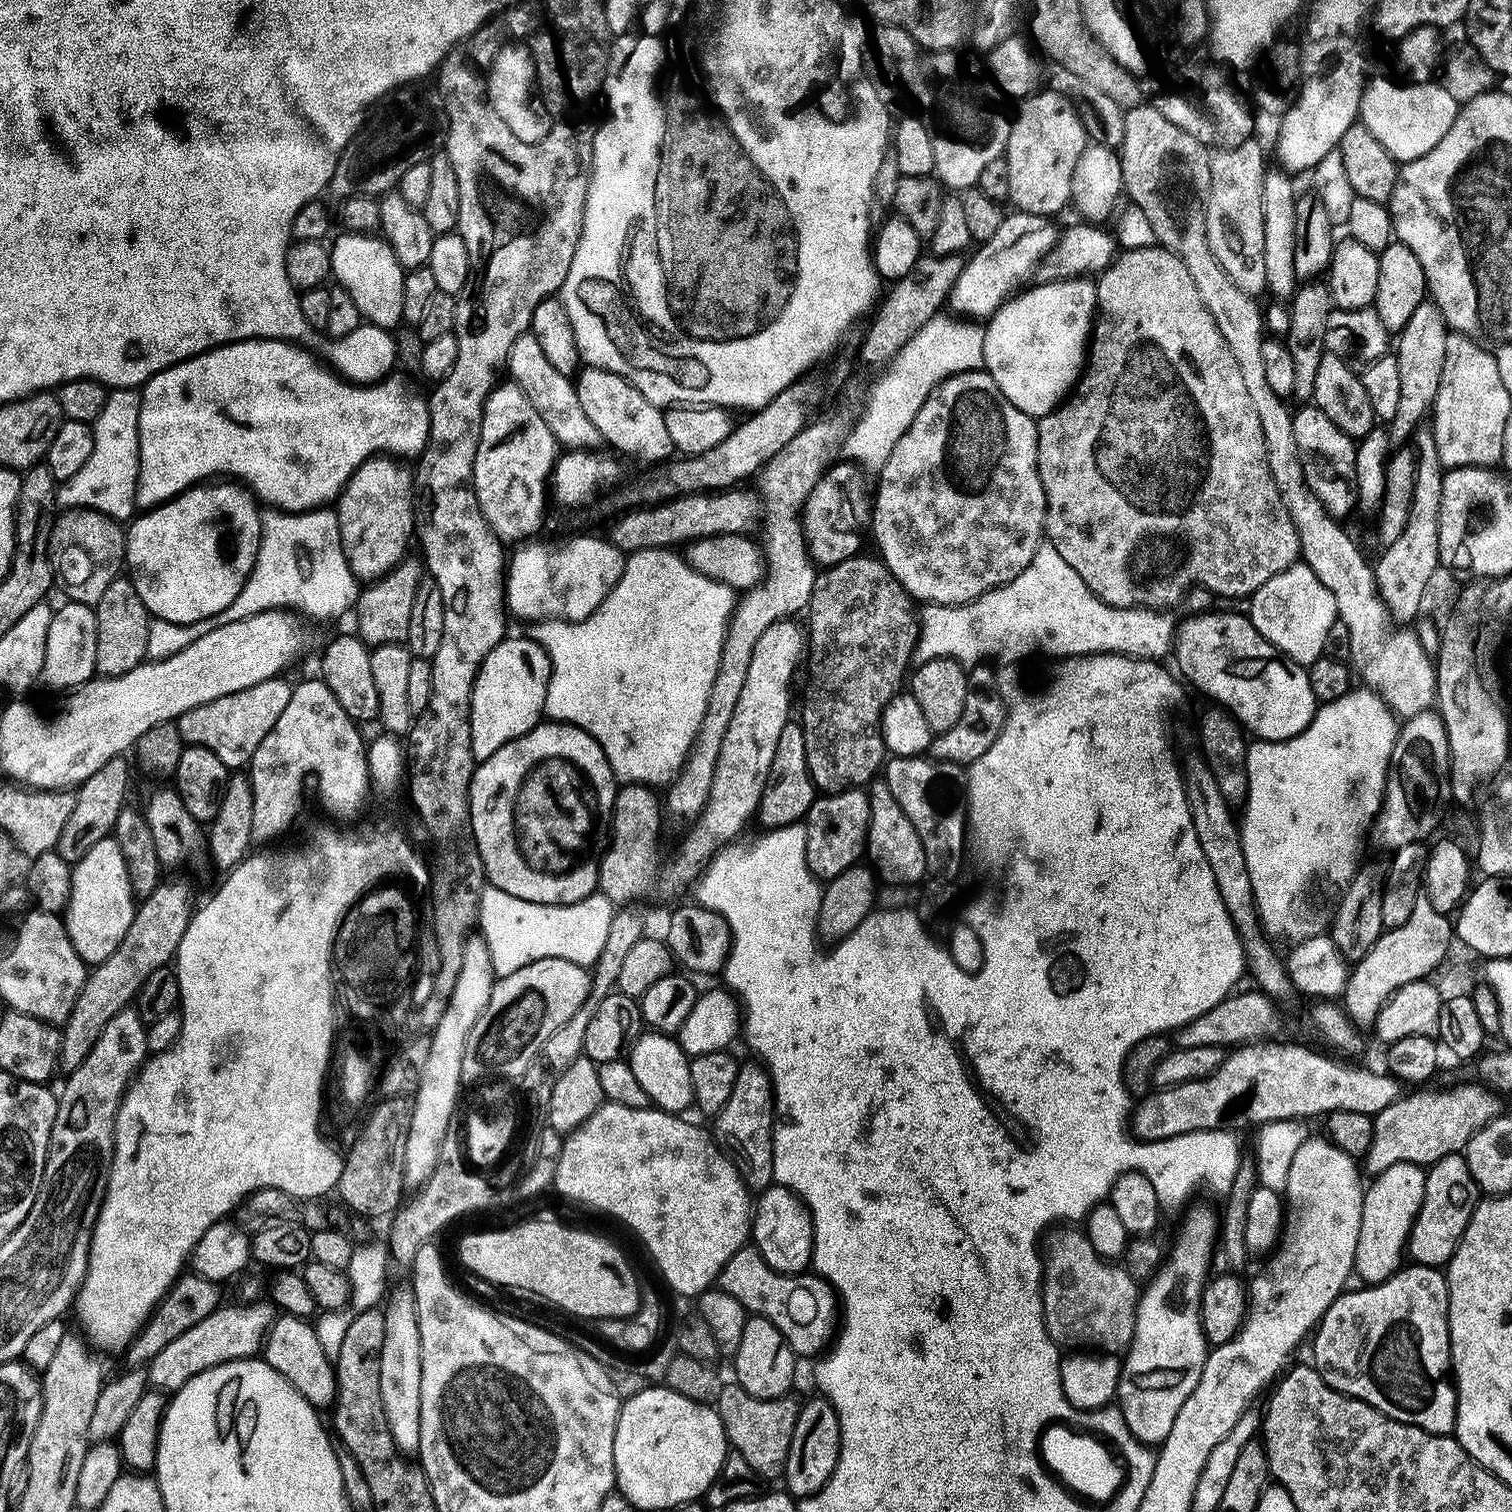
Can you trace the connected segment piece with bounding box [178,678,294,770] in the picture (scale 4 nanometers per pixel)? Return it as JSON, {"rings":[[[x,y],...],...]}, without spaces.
{"rings":[[[284,678],[267,680],[250,690],[242,690],[238,694],[230,694],[226,698],[218,698],[198,710],[190,710],[186,715],[181,716],[178,721],[178,727],[185,745],[204,747],[206,750],[213,751],[229,770],[247,769],[251,765],[259,746],[262,745],[266,736],[277,725],[282,714],[285,713],[286,708],[290,704],[293,689],[293,685],[288,685]]]}

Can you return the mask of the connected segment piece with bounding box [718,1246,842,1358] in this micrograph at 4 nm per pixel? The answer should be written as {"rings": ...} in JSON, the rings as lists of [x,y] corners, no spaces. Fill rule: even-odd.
{"rings":[[[745,1246],[738,1250],[738,1254],[734,1254],[734,1258],[730,1258],[730,1262],[726,1262],[718,1281],[718,1288],[719,1291],[730,1294],[730,1298],[738,1298],[738,1302],[742,1302],[744,1309],[752,1316],[761,1316],[774,1322],[774,1326],[778,1326],[778,1330],[796,1352],[797,1357],[819,1357],[837,1335],[842,1304],[834,1289],[815,1274],[778,1274],[764,1261],[755,1246]]]}

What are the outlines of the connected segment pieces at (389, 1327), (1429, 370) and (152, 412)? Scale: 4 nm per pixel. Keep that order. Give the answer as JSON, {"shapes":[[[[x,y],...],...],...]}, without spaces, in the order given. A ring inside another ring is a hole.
{"shapes":[[[[404,1286],[395,1292],[396,1289],[383,1309],[386,1318],[386,1346],[382,1348],[382,1406],[386,1406],[386,1420],[390,1422],[390,1432],[394,1434],[396,1445],[405,1456],[412,1458],[422,1446],[422,1330],[418,1326],[414,1289]]],[[[1425,302],[1418,306],[1414,318],[1403,332],[1399,333],[1400,349],[1395,349],[1398,358],[1398,375],[1402,378],[1402,390],[1394,418],[1390,421],[1393,445],[1404,444],[1417,435],[1416,427],[1425,423],[1426,417],[1436,405],[1438,390],[1442,386],[1442,373],[1446,370],[1446,342],[1450,329],[1442,310],[1434,302]],[[1413,435],[1413,436],[1412,436]],[[1412,436],[1412,437],[1411,437]]],[[[245,340],[242,344],[228,344],[224,348],[216,348],[213,352],[204,352],[200,356],[195,356],[192,360],[188,360],[184,364],[174,366],[170,370],[166,370],[162,374],[158,374],[144,385],[142,389],[142,418],[140,419],[140,477],[138,478],[138,494],[136,495],[136,503],[141,509],[151,510],[160,507],[162,504],[169,504],[171,500],[181,496],[184,492],[189,492],[190,489],[203,485],[205,482],[212,482],[220,478],[231,478],[233,481],[239,482],[241,485],[247,486],[267,507],[272,510],[281,512],[314,512],[317,510],[327,509],[329,506],[335,505],[341,494],[344,493],[344,487],[350,482],[350,478],[360,469],[367,460],[379,457],[381,454],[387,454],[392,458],[405,458],[404,456],[413,456],[419,458],[424,455],[424,450],[428,446],[430,438],[430,410],[428,409],[428,400],[401,374],[393,374],[387,380],[381,380],[380,383],[371,386],[357,386],[343,378],[335,371],[329,370],[327,367],[320,368],[321,361],[315,360],[311,351],[305,350],[303,347],[294,344],[285,344],[283,340]]]]}

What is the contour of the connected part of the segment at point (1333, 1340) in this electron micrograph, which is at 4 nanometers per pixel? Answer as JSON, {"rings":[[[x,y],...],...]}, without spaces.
{"rings":[[[1412,1264],[1401,1267],[1385,1284],[1361,1289],[1361,1292],[1345,1291],[1321,1318],[1314,1332],[1316,1345],[1312,1348],[1316,1355],[1316,1371],[1343,1396],[1366,1402],[1374,1406],[1374,1410],[1398,1422],[1421,1428],[1435,1436],[1452,1436],[1456,1430],[1458,1389],[1450,1375],[1453,1367],[1447,1275],[1439,1268]]]}

